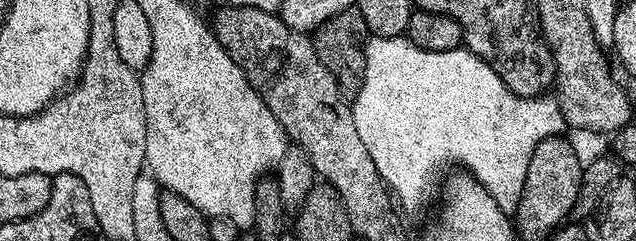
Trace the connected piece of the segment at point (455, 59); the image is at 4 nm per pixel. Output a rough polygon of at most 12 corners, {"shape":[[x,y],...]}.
{"shape":[[363,45],[350,107],[401,209],[461,164],[515,213],[555,95],[463,46]]}

